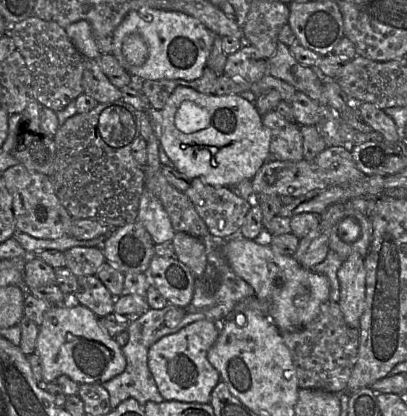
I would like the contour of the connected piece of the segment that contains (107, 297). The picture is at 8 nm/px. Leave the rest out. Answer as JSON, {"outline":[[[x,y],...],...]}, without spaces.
{"outline":[[[96,275],[78,277],[78,287],[73,296],[76,303],[87,307],[98,317],[114,312],[116,297]]]}

